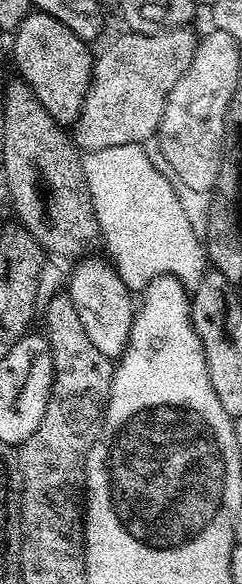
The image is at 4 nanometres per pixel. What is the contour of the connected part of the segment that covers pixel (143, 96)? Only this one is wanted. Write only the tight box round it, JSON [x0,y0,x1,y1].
[73,27,197,152]

